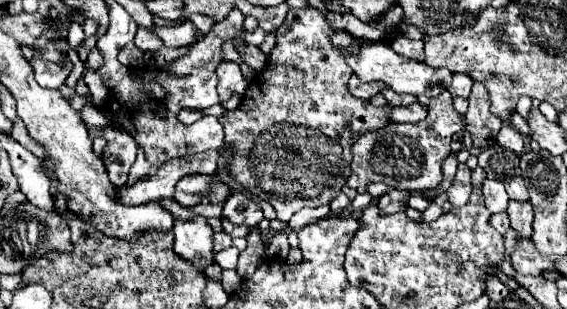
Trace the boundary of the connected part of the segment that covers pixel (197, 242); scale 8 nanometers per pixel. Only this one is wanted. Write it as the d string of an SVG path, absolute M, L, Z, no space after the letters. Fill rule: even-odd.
M195 216L193 220L177 220L173 224L175 252L191 260L199 270L203 270L213 260L213 228L205 216Z

